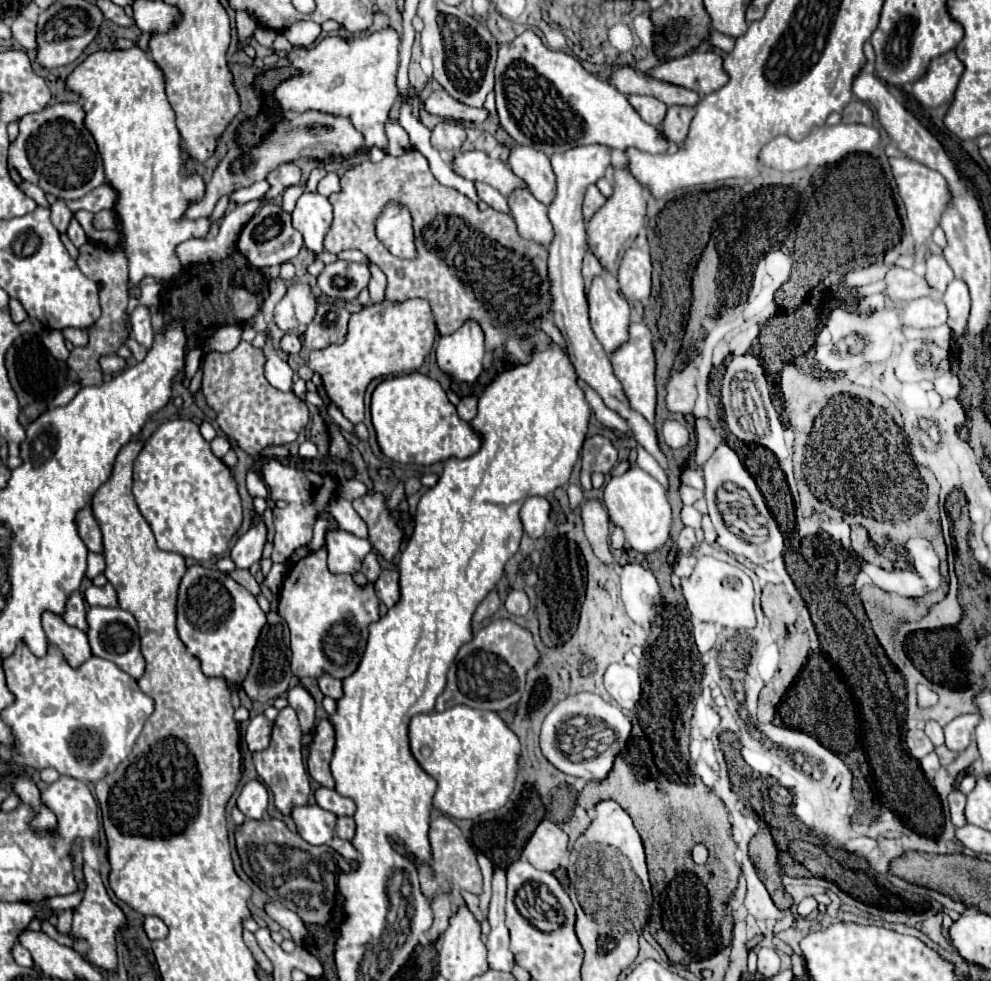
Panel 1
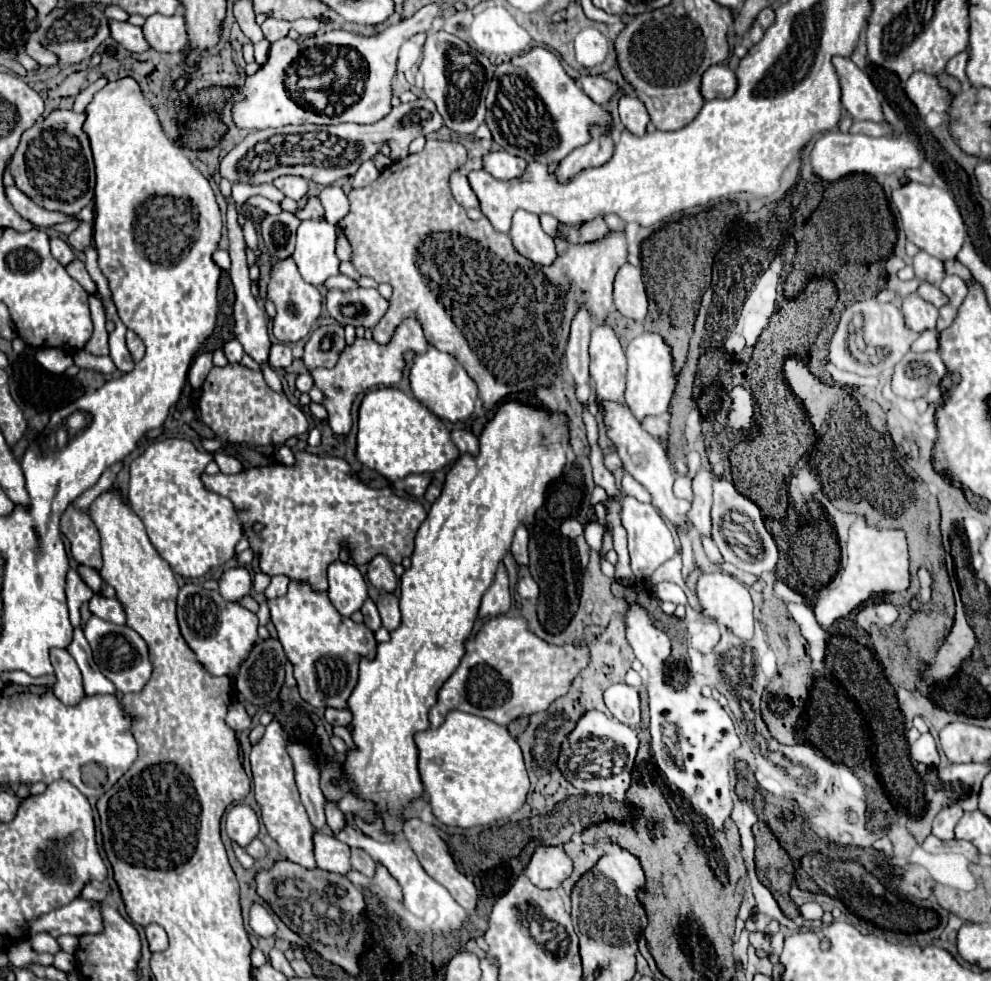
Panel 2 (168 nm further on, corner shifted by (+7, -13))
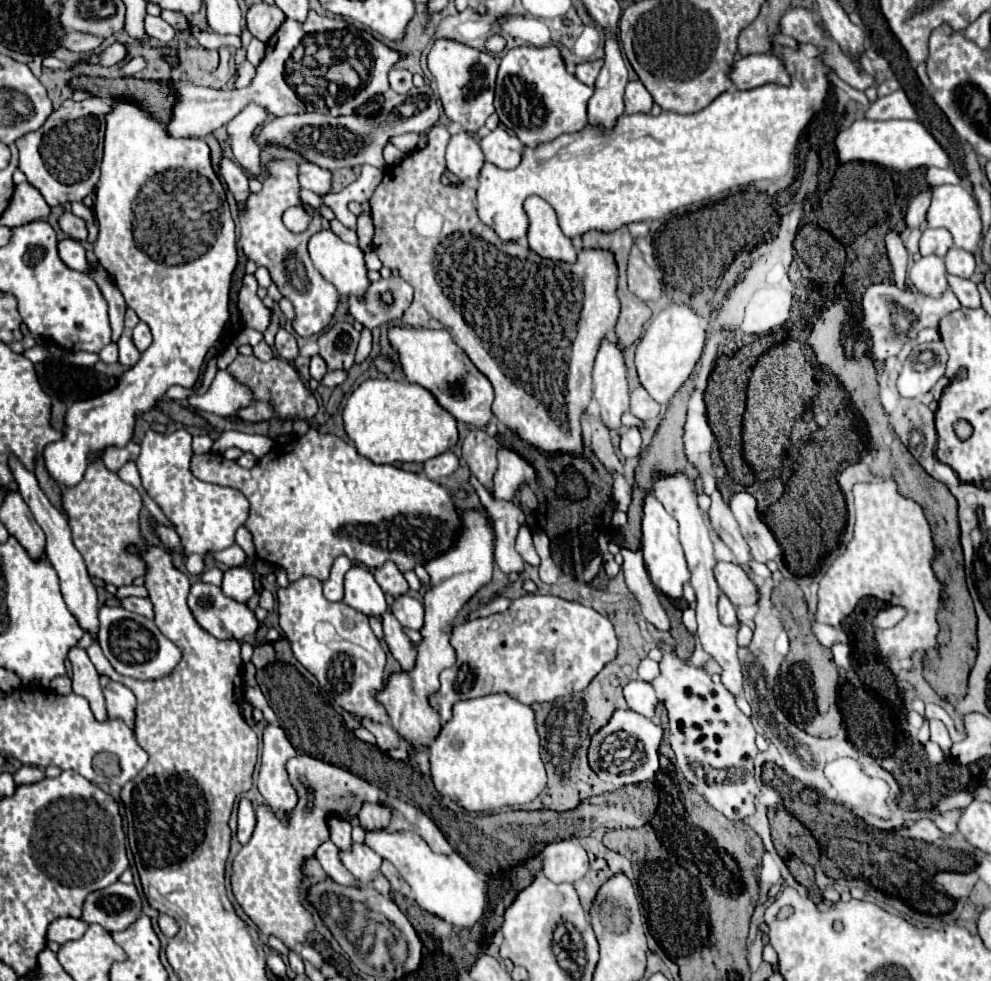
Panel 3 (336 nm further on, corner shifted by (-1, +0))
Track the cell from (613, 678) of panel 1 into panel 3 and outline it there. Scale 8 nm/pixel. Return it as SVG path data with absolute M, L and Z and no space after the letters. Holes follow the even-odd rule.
M630 681L624 687L624 697L628 701L628 707L648 719L652 719L656 715L656 705L658 705L658 697L652 689L650 683L644 681Z

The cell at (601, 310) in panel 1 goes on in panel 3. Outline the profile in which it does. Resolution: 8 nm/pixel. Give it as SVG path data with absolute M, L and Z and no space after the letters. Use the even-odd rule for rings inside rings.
M604 339L594 363L594 401L602 411L602 423L620 429L620 417L628 411L628 375L624 355L612 339Z

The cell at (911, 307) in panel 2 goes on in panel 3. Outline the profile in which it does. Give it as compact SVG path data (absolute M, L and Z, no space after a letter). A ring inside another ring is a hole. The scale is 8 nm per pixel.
M938 255L920 257L918 261L912 263L908 275L910 275L910 281L914 283L914 287L924 295L940 297L940 293L944 293L944 289L948 289L946 265L944 265L942 257L938 257Z

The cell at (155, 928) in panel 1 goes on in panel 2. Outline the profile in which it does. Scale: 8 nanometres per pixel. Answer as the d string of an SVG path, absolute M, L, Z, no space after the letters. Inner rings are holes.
M148 924L144 930L146 930L146 940L150 946L150 952L162 952L168 948L168 936L162 926Z

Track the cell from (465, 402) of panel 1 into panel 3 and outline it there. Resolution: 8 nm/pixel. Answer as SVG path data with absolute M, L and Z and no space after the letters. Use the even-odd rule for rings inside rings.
M474 429L468 433L462 445L462 459L468 463L472 475L486 487L486 491L492 495L492 477L496 473L496 453L498 453L500 443L490 437L484 429Z

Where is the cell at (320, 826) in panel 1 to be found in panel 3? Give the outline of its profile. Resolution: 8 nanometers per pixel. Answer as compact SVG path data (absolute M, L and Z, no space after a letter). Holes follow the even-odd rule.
M354 843L352 851L348 853L340 851L340 859L344 861L344 867L364 885L370 885L376 879L382 865L382 857L378 853L374 853L368 845L358 843Z

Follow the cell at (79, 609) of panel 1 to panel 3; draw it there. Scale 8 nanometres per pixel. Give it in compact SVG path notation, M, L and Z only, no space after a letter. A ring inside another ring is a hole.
M100 677L100 685L106 697L106 709L110 719L124 721L132 731L136 727L136 697L122 683L114 683L108 677Z

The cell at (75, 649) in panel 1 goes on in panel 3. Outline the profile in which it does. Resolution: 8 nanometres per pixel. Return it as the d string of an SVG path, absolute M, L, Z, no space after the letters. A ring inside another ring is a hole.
M72 647L68 653L68 659L72 663L72 689L76 695L82 695L88 699L90 709L96 717L96 721L106 721L106 707L104 707L104 695L100 687L100 675L92 661L88 659L84 649Z

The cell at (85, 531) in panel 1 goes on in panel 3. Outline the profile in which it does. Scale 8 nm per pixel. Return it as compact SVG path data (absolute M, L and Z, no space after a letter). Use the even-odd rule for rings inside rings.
M128 443L124 447L116 447L116 445L110 445L102 451L102 461L106 463L106 467L110 471L118 471L126 461L136 461L138 459L138 453L140 453L140 447L136 443Z

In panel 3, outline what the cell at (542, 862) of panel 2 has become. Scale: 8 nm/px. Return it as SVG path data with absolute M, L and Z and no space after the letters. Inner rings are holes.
M576 837L546 845L542 861L544 875L554 883L574 883L588 871L588 855Z

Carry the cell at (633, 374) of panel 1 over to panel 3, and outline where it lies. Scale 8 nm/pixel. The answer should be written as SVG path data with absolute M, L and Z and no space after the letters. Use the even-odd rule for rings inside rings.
M670 303L664 311L648 321L644 337L636 345L636 369L640 385L656 403L666 405L682 387L682 383L692 375L696 363L702 357L706 327L708 321L704 317L700 317L690 305L678 303Z

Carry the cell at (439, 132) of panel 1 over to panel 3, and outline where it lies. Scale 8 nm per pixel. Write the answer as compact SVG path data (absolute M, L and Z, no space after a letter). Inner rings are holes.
M436 125L428 131L428 145L426 149L418 149L414 153L410 153L400 165L388 167L384 173L382 183L376 187L372 199L370 199L370 207L372 207L372 221L374 221L374 247L376 253L380 257L380 261L384 263L384 267L390 269L398 269L400 277L404 281L408 281L414 287L414 301L408 307L408 313L404 313L402 323L404 325L412 325L416 327L416 319L424 317L424 311L436 319L440 325L444 325L448 329L448 333L452 335L452 339L464 349L464 353L470 357L470 361L490 379L496 399L492 405L494 415L498 417L498 421L508 427L510 431L514 431L524 443L536 447L538 451L542 451L546 457L558 457L558 455L584 455L584 445L582 445L582 417L588 411L588 405L592 401L592 365L594 365L594 357L598 353L598 347L602 343L602 339L614 329L616 321L618 321L618 313L620 313L620 301L616 297L616 265L612 265L612 253L604 253L604 249L582 249L578 253L578 261L576 263L560 263L560 261L548 261L542 257L536 257L536 253L532 253L530 249L524 249L520 243L516 245L502 245L502 241L496 237L496 233L492 233L492 229L488 229L488 225L484 225L480 221L480 217L476 217L476 189L474 187L446 187L440 183L442 173L446 171L446 161L444 161L444 153L446 153L446 145L448 145L448 129L442 125Z

